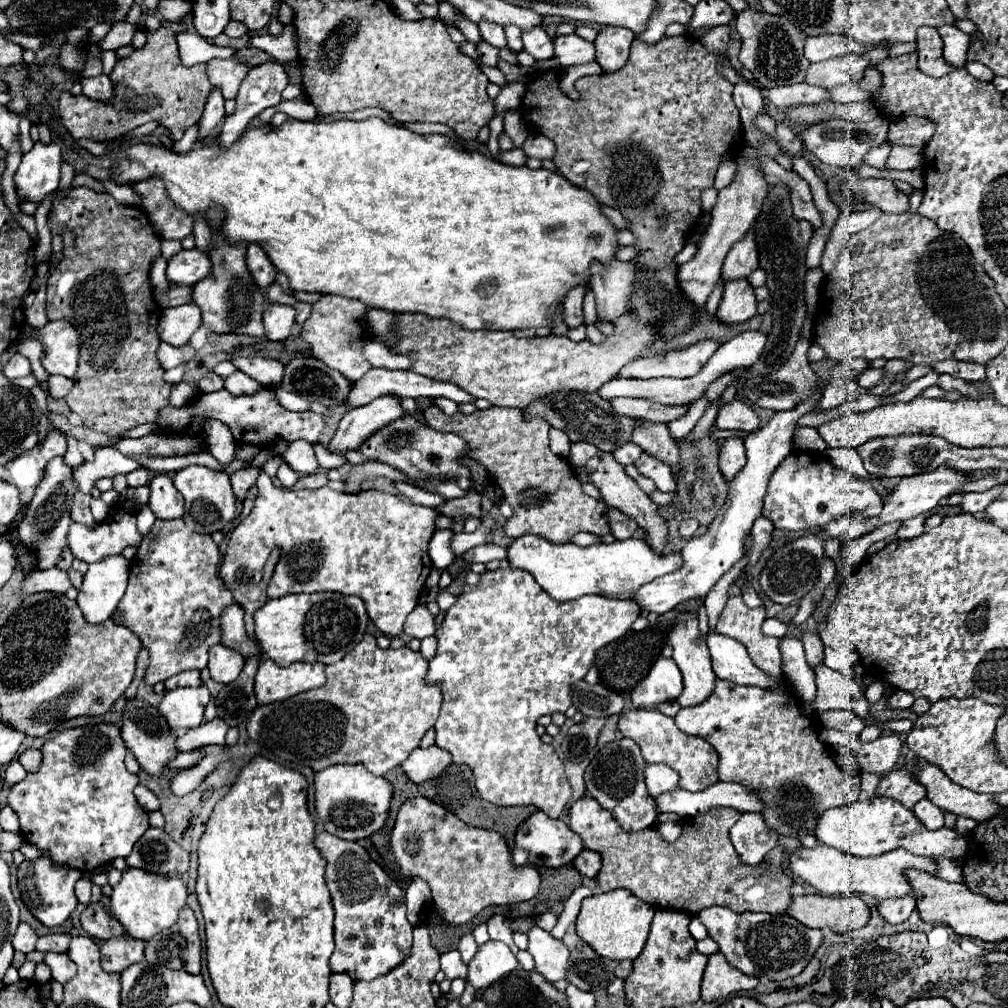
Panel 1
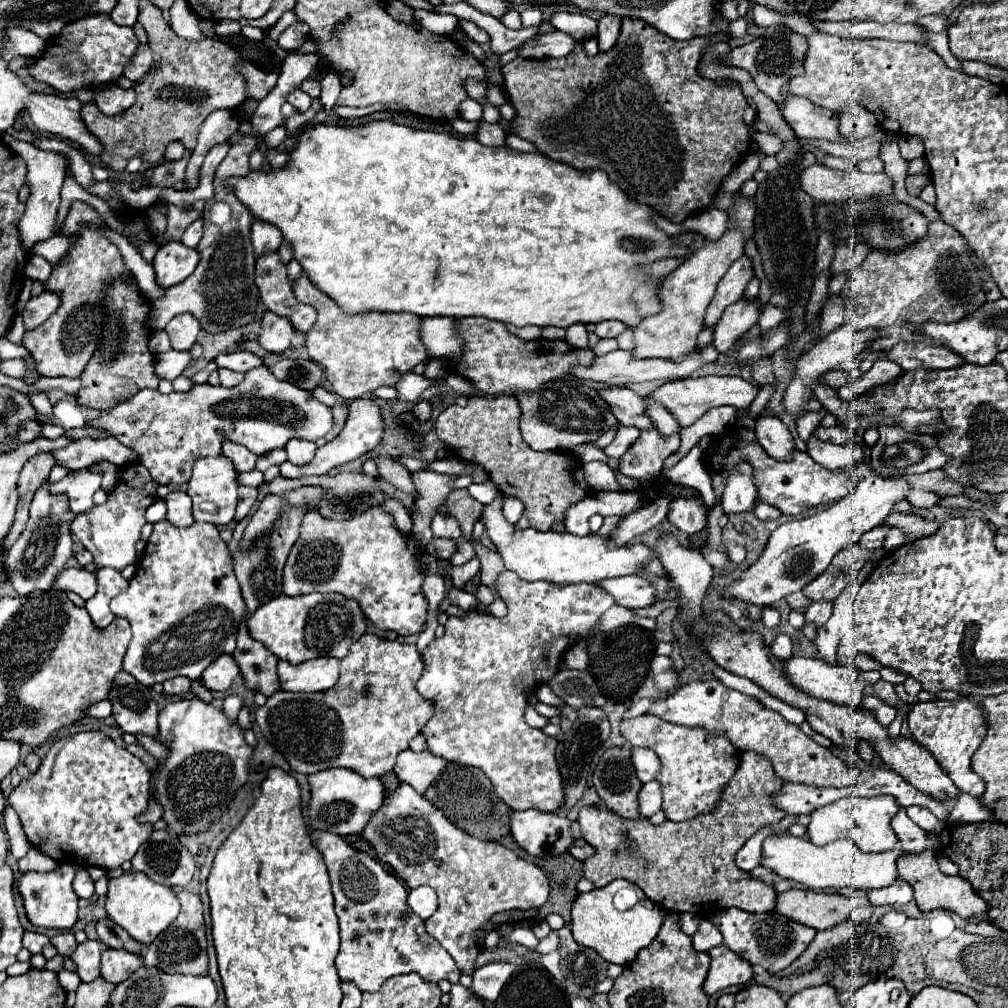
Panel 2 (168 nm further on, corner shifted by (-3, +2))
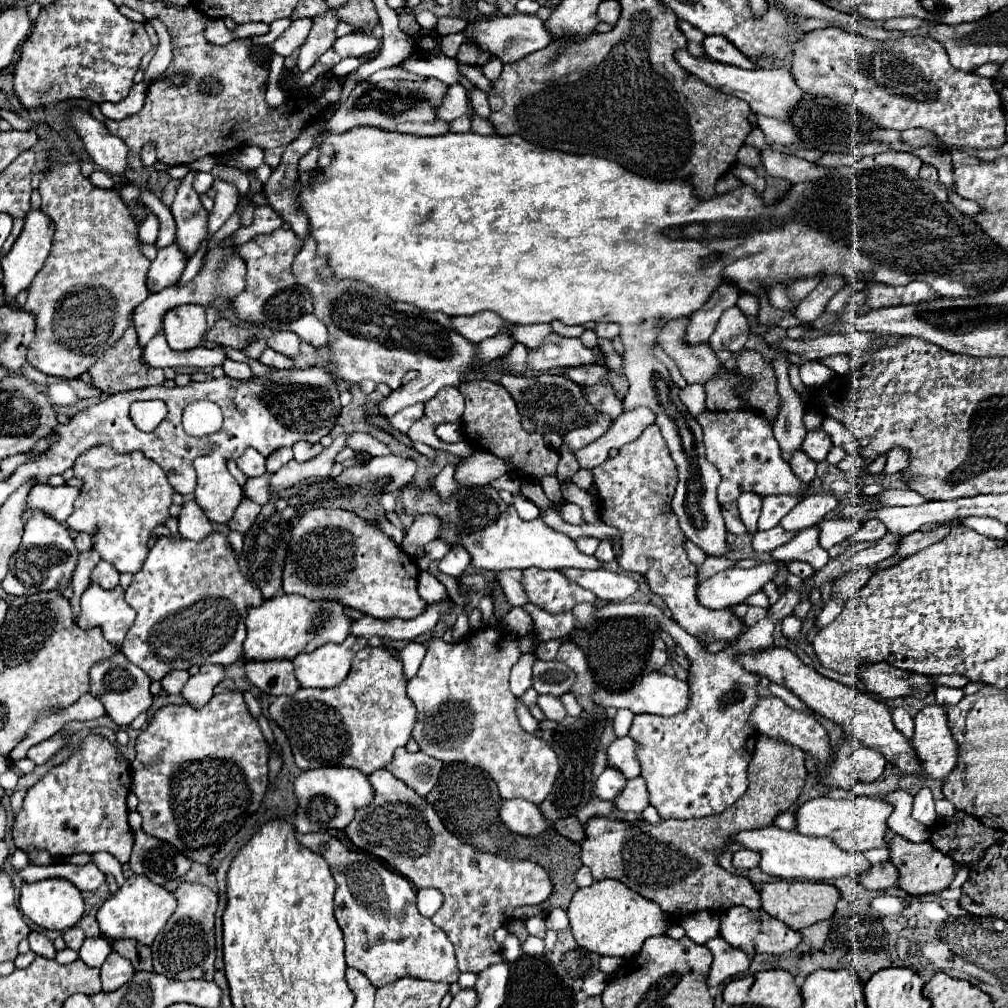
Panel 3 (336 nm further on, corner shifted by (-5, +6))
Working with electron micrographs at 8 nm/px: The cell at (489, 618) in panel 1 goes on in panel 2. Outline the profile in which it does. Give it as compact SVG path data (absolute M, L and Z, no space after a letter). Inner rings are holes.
M505 571L497 583L497 595L507 603L509 613L505 617L489 617L477 611L469 611L467 617L449 617L445 623L445 635L433 639L423 651L423 675L417 681L417 693L433 703L433 717L421 729L427 741L427 749L433 755L451 763L471 765L485 771L491 779L495 793L507 803L509 809L539 809L557 811L563 803L563 781L555 759L557 741L537 729L529 727L523 719L527 697L515 689L515 679L527 681L531 687L539 687L549 681L561 665L563 651L597 625L599 617L615 605L611 597L597 585L557 585L551 581L523 581L519 575Z

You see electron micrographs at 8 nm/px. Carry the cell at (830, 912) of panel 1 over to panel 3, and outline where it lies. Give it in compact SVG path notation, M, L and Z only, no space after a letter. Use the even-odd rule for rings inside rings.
M773 881L761 887L761 909L771 917L783 921L791 929L805 929L817 921L833 917L841 893L837 887L827 883L805 883L805 881Z

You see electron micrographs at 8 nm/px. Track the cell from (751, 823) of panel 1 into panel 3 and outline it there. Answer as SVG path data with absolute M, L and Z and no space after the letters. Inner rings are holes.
M741 847L741 849L737 849L737 851L733 853L733 865L735 865L737 869L753 869L753 867L759 865L759 853Z

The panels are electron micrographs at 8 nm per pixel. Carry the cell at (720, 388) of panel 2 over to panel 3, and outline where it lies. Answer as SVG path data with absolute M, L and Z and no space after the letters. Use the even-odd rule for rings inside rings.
M687 385L681 389L681 401L689 409L693 417L697 417L705 409L705 389L703 385Z

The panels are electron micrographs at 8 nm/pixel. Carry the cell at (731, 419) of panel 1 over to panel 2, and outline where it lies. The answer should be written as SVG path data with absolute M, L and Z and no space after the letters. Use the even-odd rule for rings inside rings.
M761 417L755 427L757 441L777 461L791 461L791 453L797 449L791 431L777 417Z

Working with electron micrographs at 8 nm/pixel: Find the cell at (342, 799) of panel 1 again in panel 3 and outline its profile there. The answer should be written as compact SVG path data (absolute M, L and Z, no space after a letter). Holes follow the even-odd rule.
M319 767L303 771L295 781L295 797L297 797L297 813L293 825L299 833L311 831L329 831L329 829L345 829L349 821L353 821L355 811L363 805L369 805L373 799L373 785L357 769L345 767Z

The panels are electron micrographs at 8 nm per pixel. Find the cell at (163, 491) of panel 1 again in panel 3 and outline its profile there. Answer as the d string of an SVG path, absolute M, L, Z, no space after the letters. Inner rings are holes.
M185 501L181 505L177 521L179 521L179 535L185 539L201 541L205 535L211 533L211 523L195 501Z

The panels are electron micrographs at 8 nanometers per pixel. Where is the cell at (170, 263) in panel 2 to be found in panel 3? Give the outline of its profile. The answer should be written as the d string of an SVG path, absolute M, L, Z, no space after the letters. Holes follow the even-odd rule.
M169 245L159 249L157 259L151 263L149 273L147 273L147 287L149 291L157 293L163 291L165 287L175 285L187 265L187 255L179 249L179 245Z

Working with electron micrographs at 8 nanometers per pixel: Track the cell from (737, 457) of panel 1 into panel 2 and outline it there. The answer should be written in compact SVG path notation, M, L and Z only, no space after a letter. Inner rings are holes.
M741 463L737 465L725 485L725 497L723 497L723 511L725 513L747 513L753 511L759 501L757 489L751 481L751 465Z

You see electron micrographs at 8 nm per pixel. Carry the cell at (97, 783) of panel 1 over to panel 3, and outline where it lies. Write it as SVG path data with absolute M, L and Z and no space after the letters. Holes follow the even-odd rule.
M87 735L69 759L27 789L23 809L15 817L15 847L23 851L31 847L45 849L53 857L105 851L119 863L127 863L133 851L133 831L127 821L131 781L129 759L107 737Z

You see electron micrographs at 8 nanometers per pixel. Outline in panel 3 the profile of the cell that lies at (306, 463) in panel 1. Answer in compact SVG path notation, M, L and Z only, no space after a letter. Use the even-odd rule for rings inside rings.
M297 441L293 445L293 453L297 461L309 461L313 457L317 457L323 451L321 443L307 443L307 441Z

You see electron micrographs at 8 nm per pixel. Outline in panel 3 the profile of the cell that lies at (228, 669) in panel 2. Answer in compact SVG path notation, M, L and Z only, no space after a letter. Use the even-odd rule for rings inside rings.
M201 665L199 673L189 677L181 695L193 707L201 707L213 697L213 689L223 681L223 677L225 677L225 667L221 667L221 665Z

